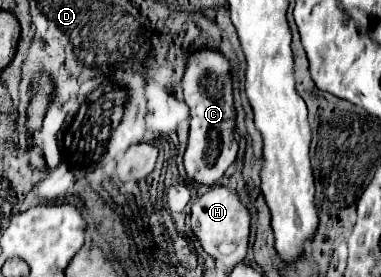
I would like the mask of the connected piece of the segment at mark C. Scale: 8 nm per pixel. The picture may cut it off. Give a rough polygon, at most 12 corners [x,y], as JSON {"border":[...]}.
{"border":[[194,53],[182,87],[192,115],[184,169],[212,187],[234,163],[228,59]]}

